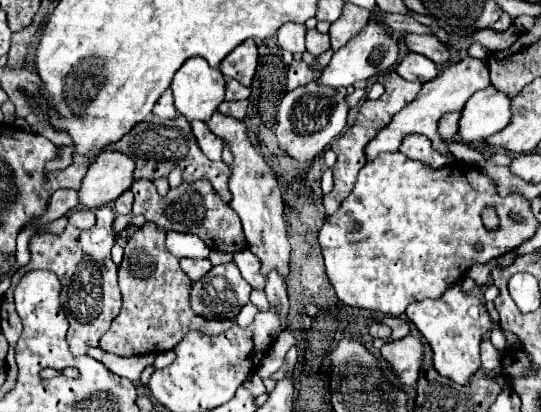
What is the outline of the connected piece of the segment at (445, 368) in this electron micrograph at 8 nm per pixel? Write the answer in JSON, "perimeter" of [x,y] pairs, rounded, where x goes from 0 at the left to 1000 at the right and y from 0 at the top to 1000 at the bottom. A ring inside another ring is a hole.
{"perimeter":[[[832,689],[828,704],[806,728],[765,733],[750,748],[750,767],[769,786],[776,811],[799,845],[802,893],[847,932],[865,932],[865,917],[887,893],[887,830],[898,806],[928,801],[928,791],[906,772],[898,743],[876,718],[854,704],[854,689]]]}

